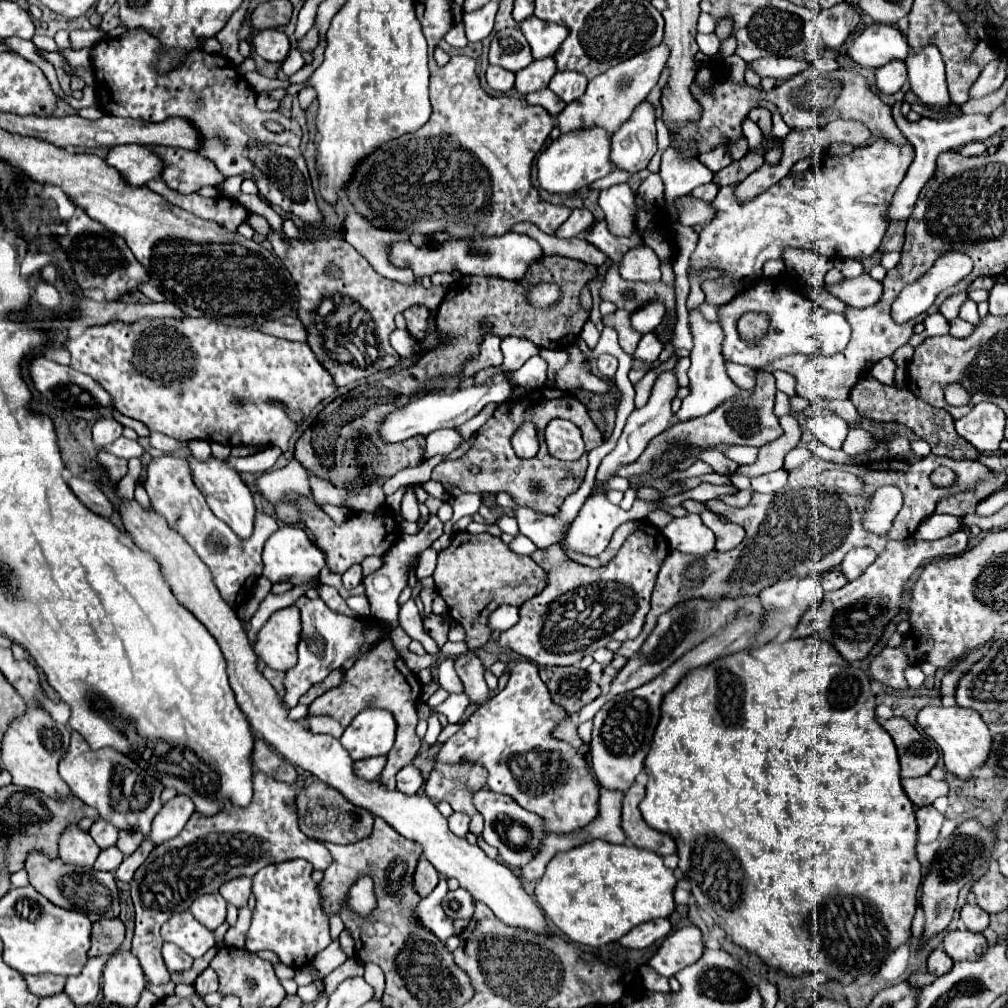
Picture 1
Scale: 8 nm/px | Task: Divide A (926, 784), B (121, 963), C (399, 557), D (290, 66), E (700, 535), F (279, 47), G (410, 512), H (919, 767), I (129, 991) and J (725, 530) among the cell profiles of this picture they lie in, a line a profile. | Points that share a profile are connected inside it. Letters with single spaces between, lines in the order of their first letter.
A
B I
C
D
E
F
G
H
J

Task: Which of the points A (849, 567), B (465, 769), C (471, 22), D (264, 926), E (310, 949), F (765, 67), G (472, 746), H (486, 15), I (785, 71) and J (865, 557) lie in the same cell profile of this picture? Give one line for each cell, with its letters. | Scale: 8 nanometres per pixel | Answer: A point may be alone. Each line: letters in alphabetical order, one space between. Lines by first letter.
A J
B
C H
D E
F I
G

